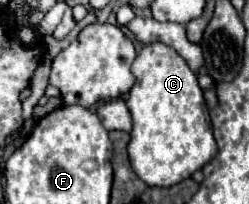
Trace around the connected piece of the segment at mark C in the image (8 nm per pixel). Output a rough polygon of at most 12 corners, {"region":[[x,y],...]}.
{"region":[[156,42],[132,64],[128,158],[168,188],[218,146],[186,60]]}

